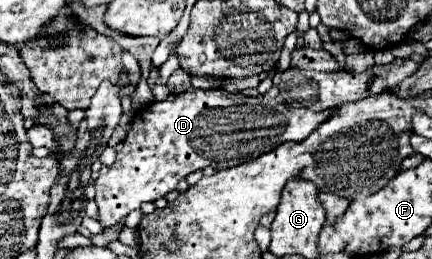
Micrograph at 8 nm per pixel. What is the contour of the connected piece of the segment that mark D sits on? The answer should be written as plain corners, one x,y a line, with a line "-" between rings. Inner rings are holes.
191,89
187,93
171,95
161,103
155,101
135,115
131,131
123,141
123,149
117,153
115,163
95,181
95,203
99,207
97,221
103,229
113,227
131,211
139,209
141,203
165,197
165,193
173,191
181,179
207,165
213,169
227,169
263,155
269,149
273,151
285,141
297,143
307,139
325,119
329,119
329,115
333,115
333,111
337,109
313,113
305,107
295,109
291,105
281,105
279,99
263,101
261,95
245,97
223,89
-
261,129
271,129
265,131
265,139
261,137
-
247,131
255,133
249,141
233,141
233,135
-
215,135
221,135
221,153
205,143

